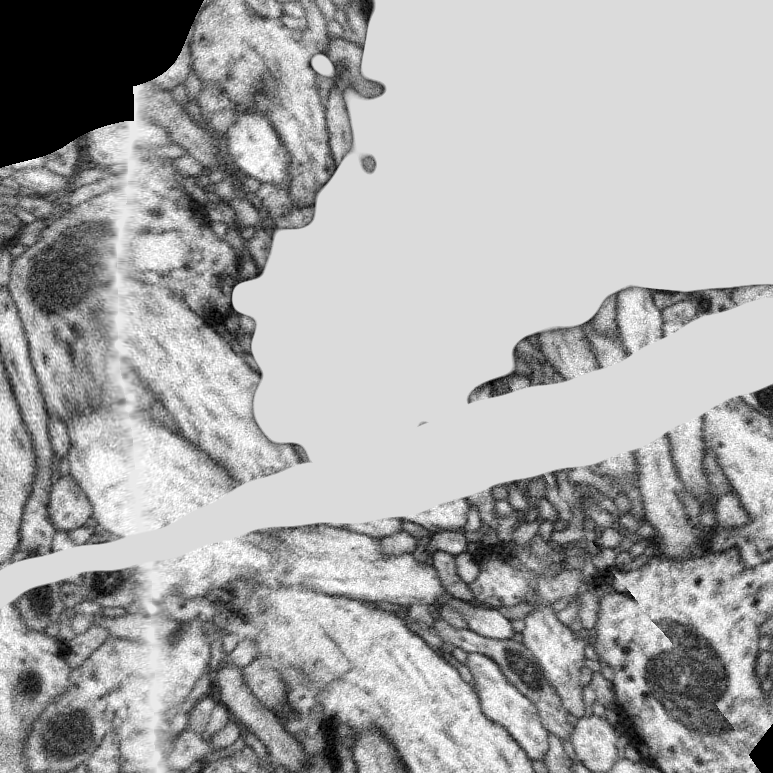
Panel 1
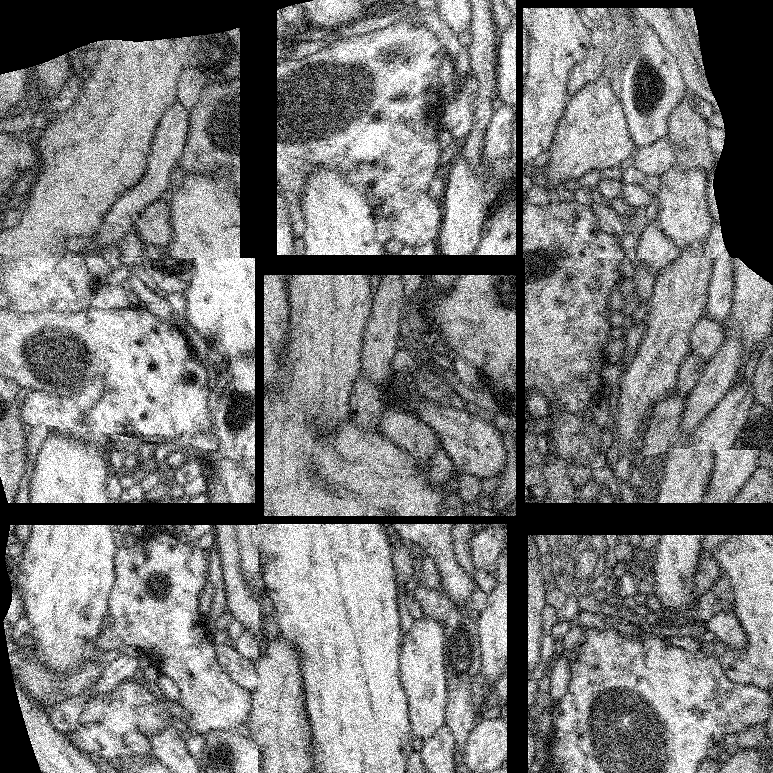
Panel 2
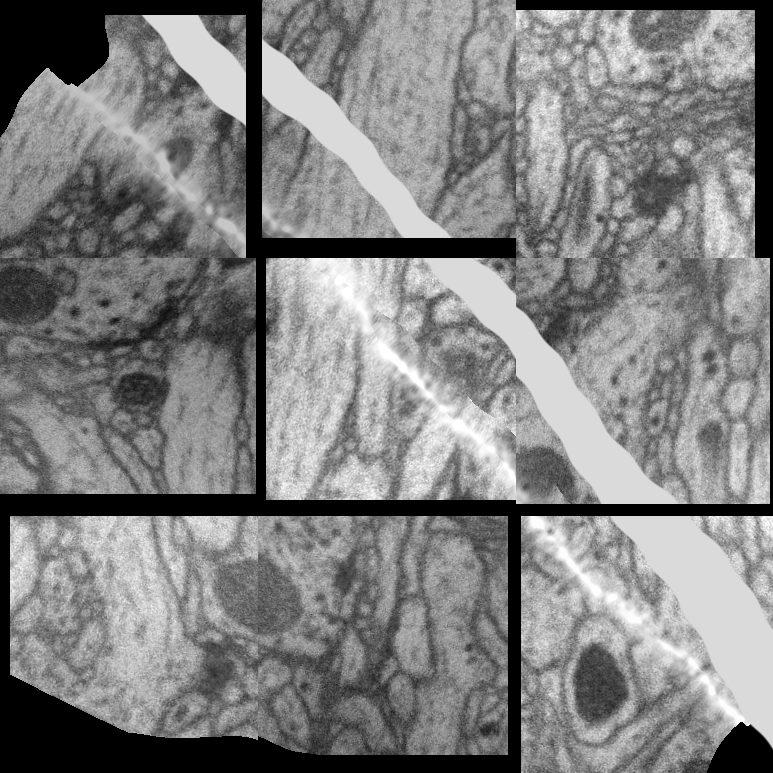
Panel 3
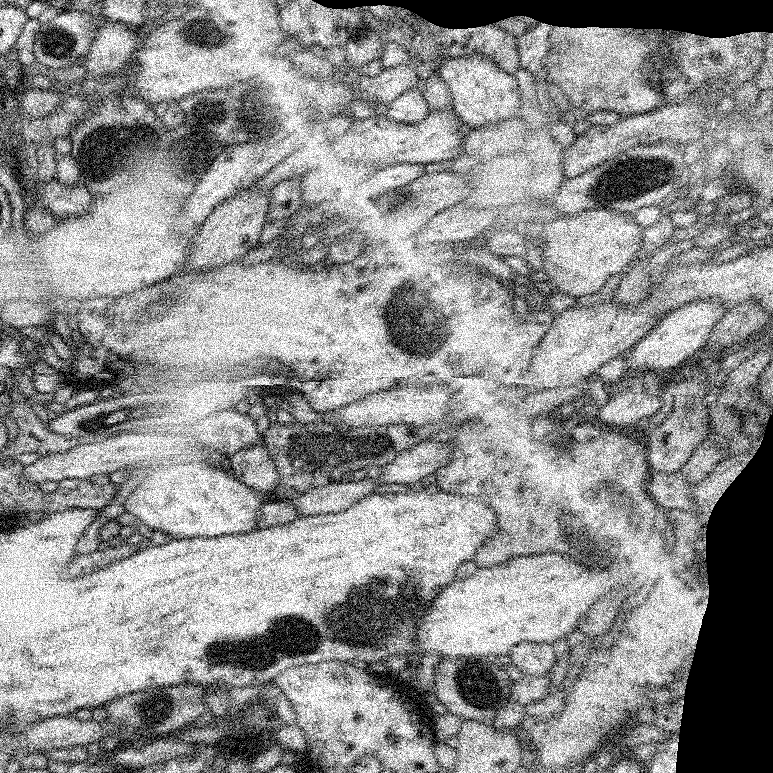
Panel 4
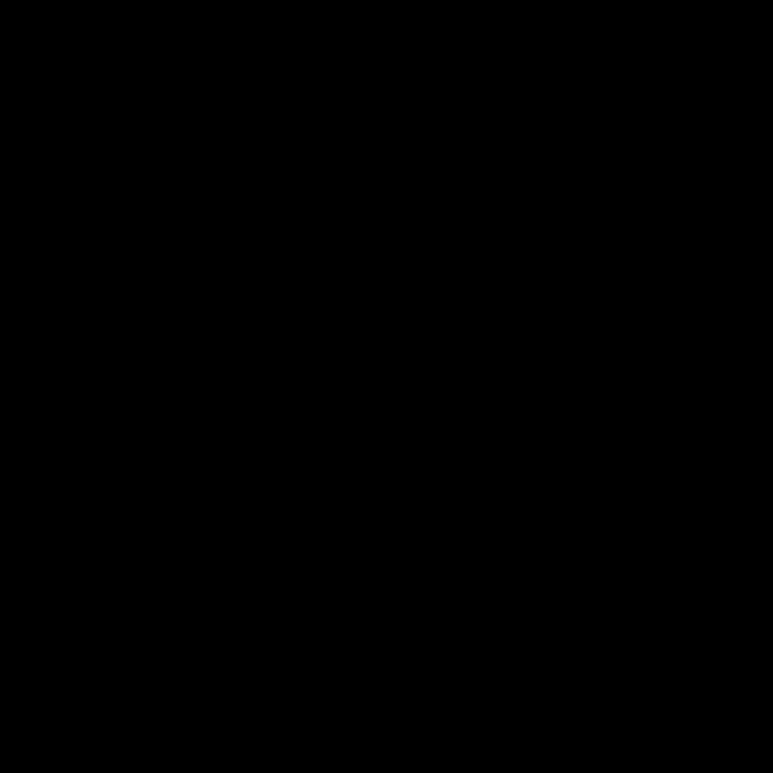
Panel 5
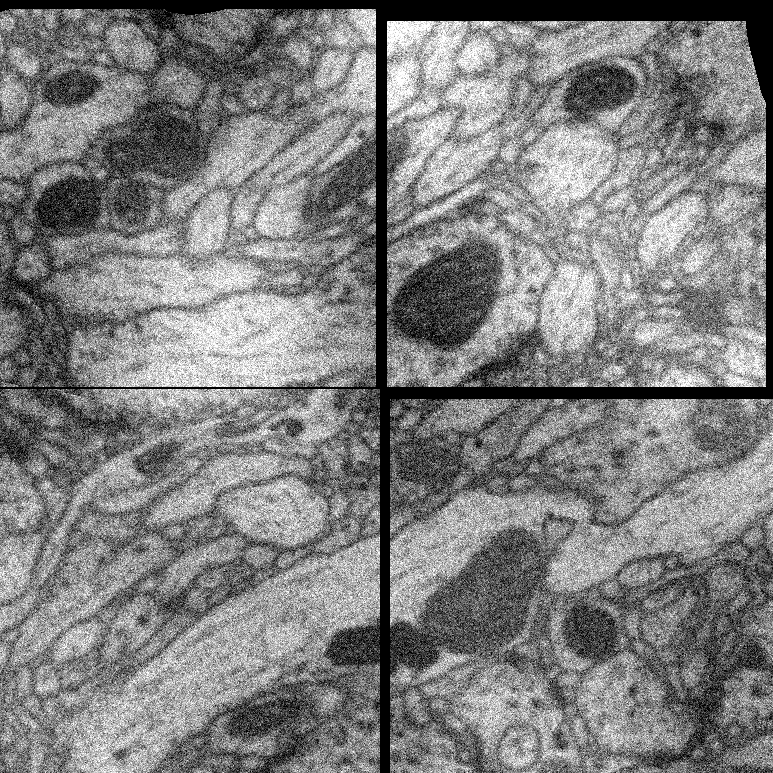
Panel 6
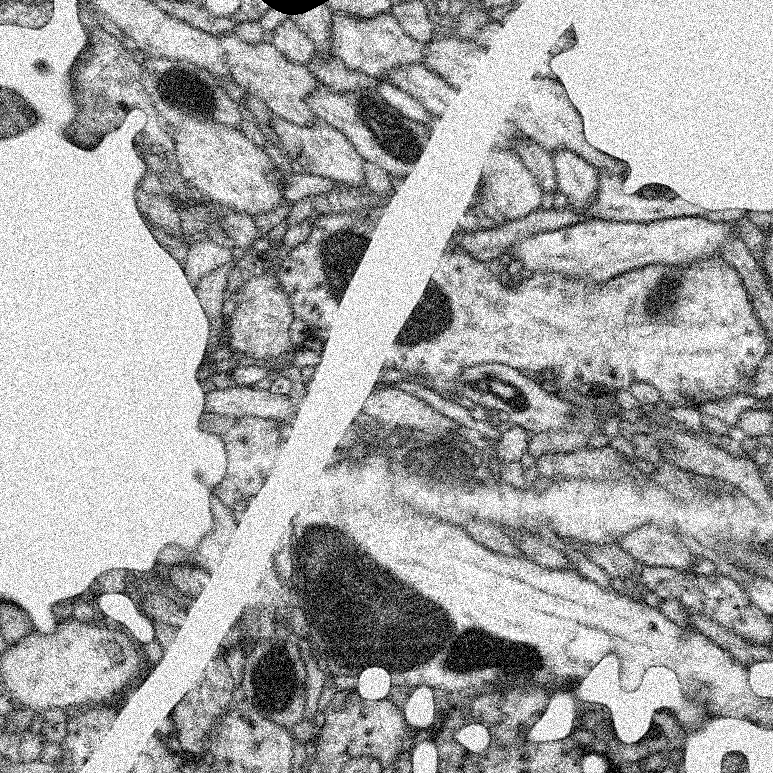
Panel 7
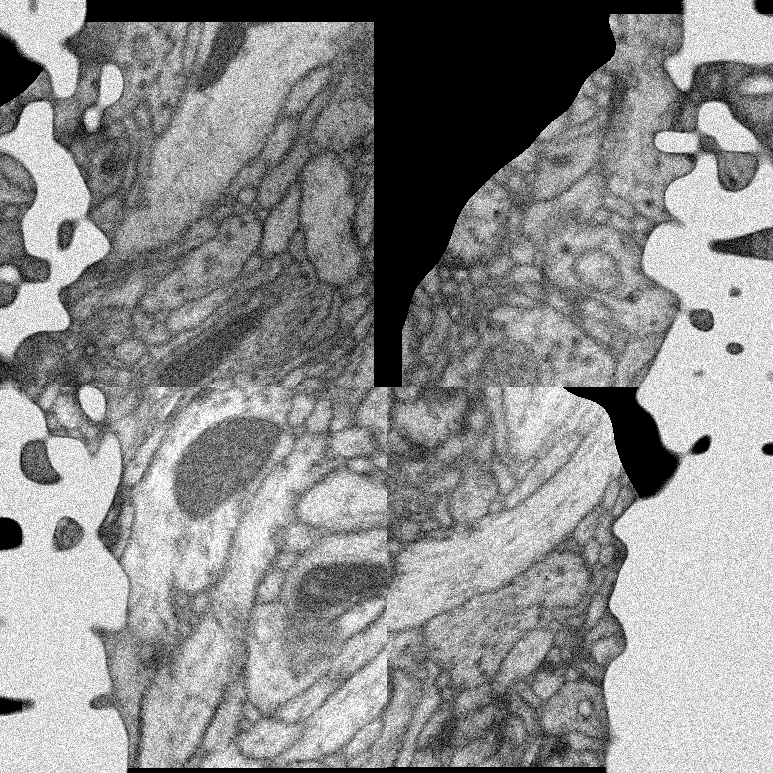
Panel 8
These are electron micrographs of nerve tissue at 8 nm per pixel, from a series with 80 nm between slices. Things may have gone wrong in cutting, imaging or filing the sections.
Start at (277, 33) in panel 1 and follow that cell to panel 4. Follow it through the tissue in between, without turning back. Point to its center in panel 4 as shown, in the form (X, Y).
(579, 342)

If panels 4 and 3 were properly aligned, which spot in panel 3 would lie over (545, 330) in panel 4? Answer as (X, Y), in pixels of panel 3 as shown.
(474, 543)

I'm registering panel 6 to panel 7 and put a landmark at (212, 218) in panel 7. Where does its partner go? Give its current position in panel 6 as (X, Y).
(601, 202)

